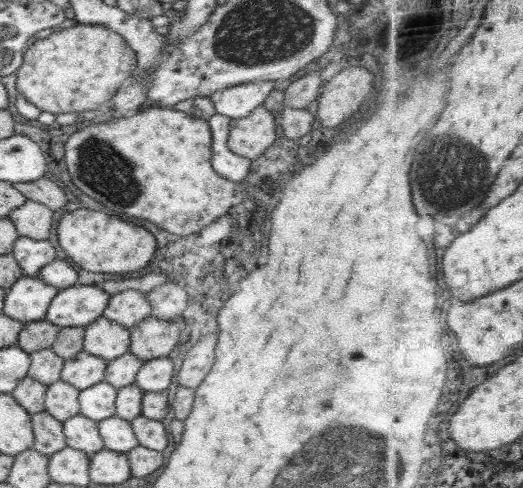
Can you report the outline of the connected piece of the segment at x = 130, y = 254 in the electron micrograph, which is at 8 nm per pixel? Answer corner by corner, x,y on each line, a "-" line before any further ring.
75,209
61,217
59,227
59,245
77,265
87,271
97,273
129,273
143,269
153,253
155,253
155,237
137,225
121,221
117,217
109,217
101,211
93,209

